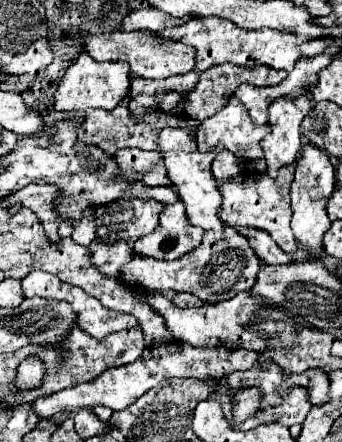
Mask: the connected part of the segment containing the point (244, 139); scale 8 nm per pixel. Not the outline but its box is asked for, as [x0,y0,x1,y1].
[197,95,271,161]

